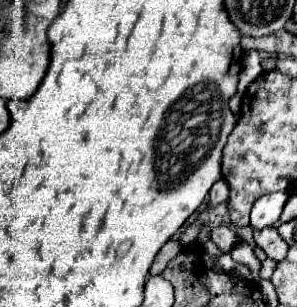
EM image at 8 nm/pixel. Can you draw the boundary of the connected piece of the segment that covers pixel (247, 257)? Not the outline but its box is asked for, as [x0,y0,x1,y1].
[233,241,261,283]

